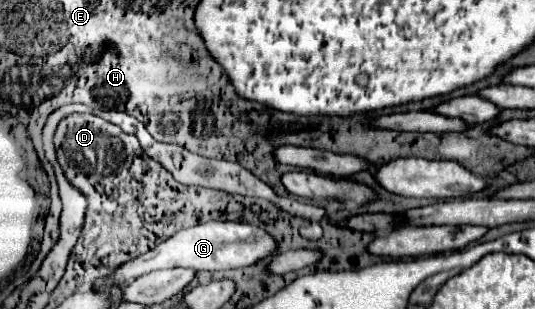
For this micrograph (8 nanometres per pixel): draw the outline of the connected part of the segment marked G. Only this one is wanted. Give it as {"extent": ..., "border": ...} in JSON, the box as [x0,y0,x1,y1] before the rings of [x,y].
{"extent":[96,221,278,289],"border":[[[206,221],[194,227],[188,227],[184,231],[174,233],[170,239],[154,247],[142,257],[136,257],[128,263],[124,263],[114,275],[106,277],[104,281],[96,281],[102,289],[112,287],[114,283],[130,283],[132,279],[146,275],[156,269],[170,269],[170,267],[190,267],[190,269],[204,269],[204,271],[228,271],[228,269],[240,269],[250,267],[278,251],[276,239],[266,233],[262,227],[240,223],[240,221]]]}

